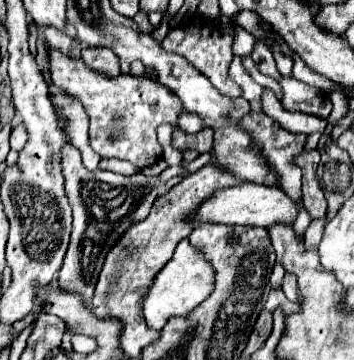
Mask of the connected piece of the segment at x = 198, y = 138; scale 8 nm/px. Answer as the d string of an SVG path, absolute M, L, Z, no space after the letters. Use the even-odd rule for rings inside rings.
M50 51L52 55L52 79L58 89L62 89L70 99L78 101L90 117L90 147L100 157L116 157L134 163L144 169L162 159L162 145L156 139L156 129L162 123L172 125L172 145L176 149L196 149L198 153L208 153L214 143L214 129L204 127L198 133L186 133L178 127L178 119L182 113L182 101L168 87L158 85L148 77L120 75L106 77L92 69L88 69L82 59L66 59L66 55L58 51ZM114 133L122 133L116 141L110 141Z

